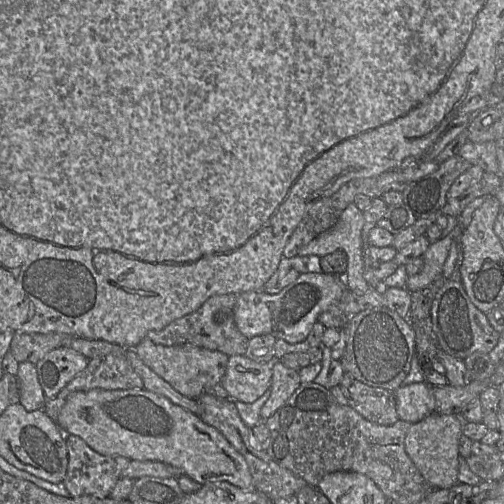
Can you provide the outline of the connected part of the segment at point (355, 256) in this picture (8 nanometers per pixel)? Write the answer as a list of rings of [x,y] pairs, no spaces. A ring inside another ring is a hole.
[[[351,203],[340,215],[337,223],[321,233],[298,251],[298,256],[323,257],[337,250],[347,255],[344,281],[348,290],[358,295],[366,293],[370,286],[364,278],[362,229],[363,211]]]

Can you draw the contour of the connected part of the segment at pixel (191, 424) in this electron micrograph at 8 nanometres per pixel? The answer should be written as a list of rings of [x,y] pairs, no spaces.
[[[96,388],[87,391],[73,392],[68,396],[64,406],[59,411],[56,418],[56,423],[63,433],[65,433],[65,435],[71,434],[78,436],[79,438],[83,439],[90,448],[101,455],[121,456],[129,460],[159,461],[178,468],[182,472],[182,475],[186,475],[202,485],[209,482],[227,481],[246,491],[255,490],[252,476],[245,458],[229,443],[229,441],[220,431],[218,431],[213,426],[206,424],[199,415],[172,403],[164,396],[158,395],[144,388],[128,390],[104,390]]]

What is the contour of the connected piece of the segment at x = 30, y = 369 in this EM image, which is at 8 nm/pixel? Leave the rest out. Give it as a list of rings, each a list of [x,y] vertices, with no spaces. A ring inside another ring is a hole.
[[[21,362],[16,377],[20,393],[19,403],[30,412],[43,409],[47,398],[38,378],[36,365]]]

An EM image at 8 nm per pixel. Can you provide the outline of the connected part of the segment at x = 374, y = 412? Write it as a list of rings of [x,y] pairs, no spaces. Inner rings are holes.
[[[346,372],[339,386],[348,405],[368,421],[388,426],[399,420],[394,392],[368,386]]]

